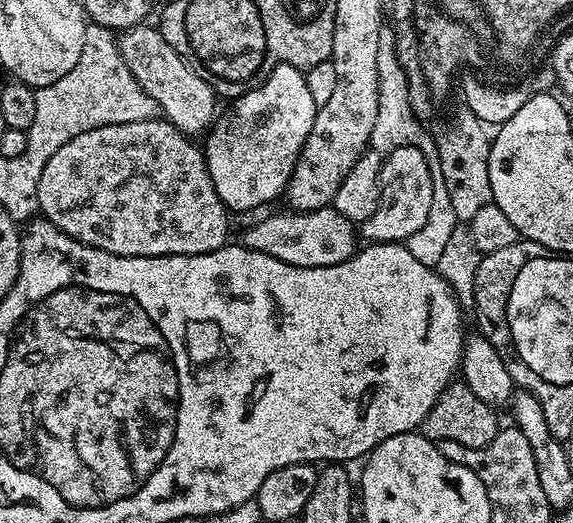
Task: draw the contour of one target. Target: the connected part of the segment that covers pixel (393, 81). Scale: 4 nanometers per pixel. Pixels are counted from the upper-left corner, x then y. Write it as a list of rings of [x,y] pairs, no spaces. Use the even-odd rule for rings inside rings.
[[[385,28],[381,32],[381,43],[379,44],[379,112],[375,116],[375,128],[369,137],[372,149],[379,151],[382,156],[390,154],[400,146],[414,146],[423,152],[427,160],[427,168],[431,168],[432,178],[435,182],[440,181],[442,169],[439,168],[439,152],[437,151],[437,140],[432,133],[424,134],[421,131],[419,118],[413,111],[409,100],[410,75],[406,73],[405,67],[397,58],[397,44],[392,29]]]

